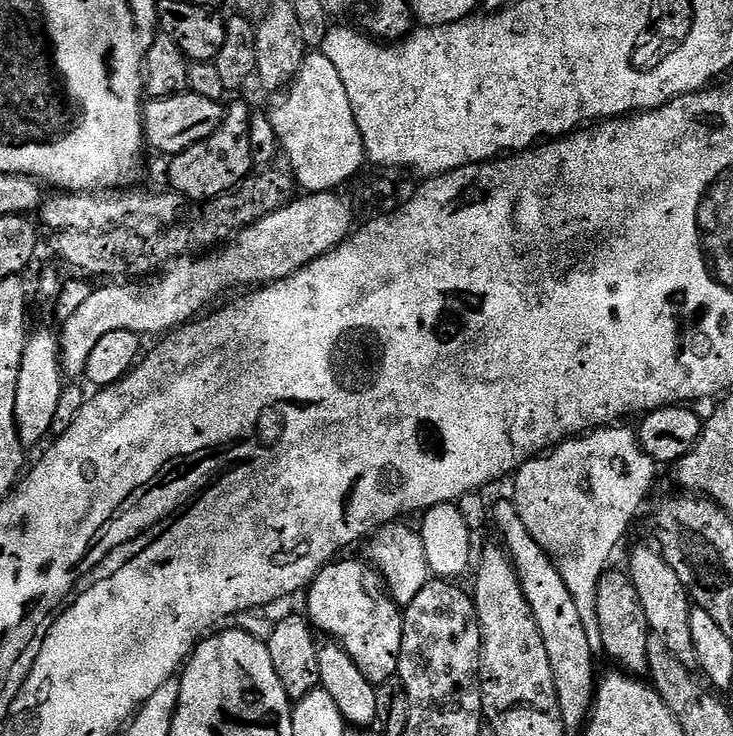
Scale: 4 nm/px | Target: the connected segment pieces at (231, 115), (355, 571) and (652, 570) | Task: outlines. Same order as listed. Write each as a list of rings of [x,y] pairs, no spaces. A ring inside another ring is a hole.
[[[229,103],[224,114],[224,121],[214,134],[210,134],[210,138],[171,157],[167,161],[168,180],[172,183],[169,184],[171,191],[180,193],[189,201],[207,202],[239,187],[254,168],[250,154],[250,118],[252,114],[251,107]]]
[[[344,559],[327,564],[308,585],[306,615],[317,633],[325,632],[325,637],[344,647],[369,682],[384,684],[400,671],[404,614],[388,595],[375,567]]]
[[[640,544],[629,554],[626,571],[634,590],[638,590],[638,598],[642,598],[642,610],[646,610],[649,633],[658,637],[662,646],[666,646],[666,650],[670,650],[670,654],[674,654],[678,662],[695,669],[696,651],[694,638],[690,634],[690,614],[694,607],[692,597],[689,596],[686,586],[682,586],[682,578],[678,578],[678,574],[674,574],[674,570],[666,562],[659,547],[649,544]]]

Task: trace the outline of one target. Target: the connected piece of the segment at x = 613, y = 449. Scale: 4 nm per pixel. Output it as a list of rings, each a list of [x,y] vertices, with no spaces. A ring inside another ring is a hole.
[[[602,426],[586,435],[569,438],[547,454],[532,457],[520,467],[512,480],[512,499],[518,515],[532,538],[551,557],[572,594],[590,650],[596,658],[604,653],[597,612],[598,582],[607,571],[608,562],[633,522],[636,512],[645,502],[658,471],[656,462],[643,452],[637,433],[633,429],[631,431],[620,427],[624,426]]]

